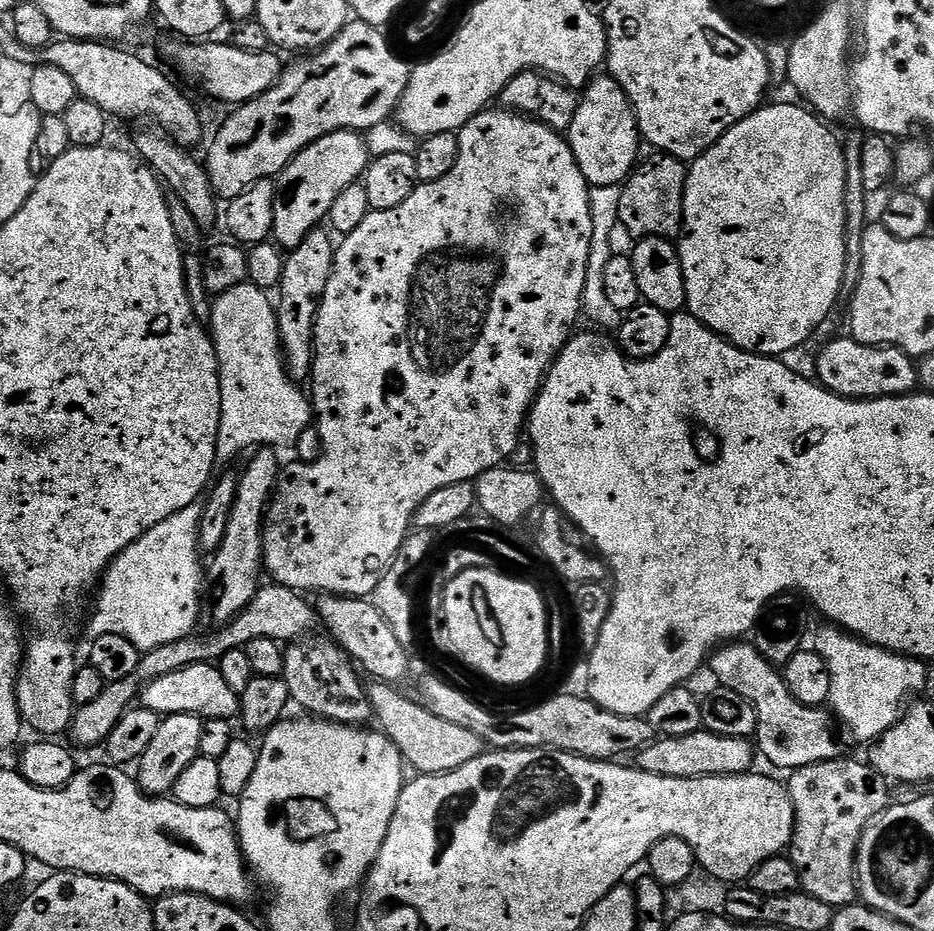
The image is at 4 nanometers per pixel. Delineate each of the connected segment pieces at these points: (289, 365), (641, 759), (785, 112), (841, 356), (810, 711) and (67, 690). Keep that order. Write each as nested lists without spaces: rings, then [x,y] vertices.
[[[327,227],[315,228],[297,248],[287,253],[284,262],[284,277],[280,280],[276,324],[280,327],[280,343],[286,357],[286,371],[293,381],[307,381],[312,375],[314,341],[316,338],[316,315],[320,300],[332,273],[332,263],[336,261],[337,245],[332,244],[333,233]]]
[[[701,730],[683,736],[674,738],[666,736],[657,739],[655,742],[642,749],[638,754],[638,766],[644,772],[653,772],[666,778],[690,778],[691,776],[742,776],[753,771],[752,752],[754,756],[754,744],[751,739],[739,740],[738,738],[726,738],[719,736],[707,730]]]
[[[765,103],[745,120],[739,120],[729,132],[724,133],[715,146],[707,148],[697,160],[691,161],[687,169],[688,181],[684,184],[684,227],[678,240],[680,265],[688,299],[687,315],[702,322],[723,339],[729,340],[736,348],[759,356],[777,358],[787,357],[787,352],[802,347],[835,310],[840,287],[844,284],[844,271],[848,268],[850,244],[850,237],[846,234],[846,158],[841,137],[836,137],[828,129],[831,127],[815,111],[796,104]]]
[[[851,335],[832,340],[816,356],[815,379],[847,400],[876,400],[880,396],[906,396],[918,388],[913,357],[897,348],[859,344]]]
[[[729,642],[715,649],[711,660],[712,672],[720,679],[719,687],[742,694],[742,698],[754,706],[758,714],[754,744],[759,755],[761,752],[774,767],[795,770],[818,762],[841,759],[841,729],[835,715],[823,707],[811,708],[798,702],[784,685],[778,668],[764,658],[752,642]]]
[[[48,632],[45,636],[36,636],[26,648],[26,659],[20,669],[20,680],[16,683],[16,705],[20,707],[21,717],[33,728],[40,732],[41,737],[56,738],[59,732],[67,733],[72,726],[72,717],[74,715],[74,705],[72,702],[72,683],[74,674],[78,667],[76,661],[76,648],[64,636],[55,636]]]

